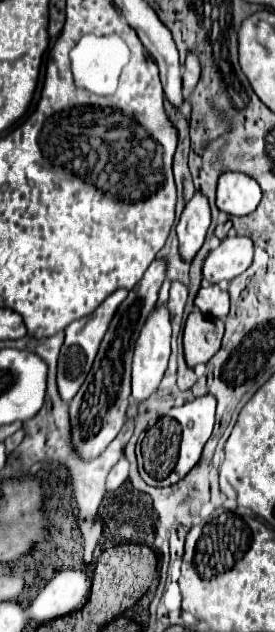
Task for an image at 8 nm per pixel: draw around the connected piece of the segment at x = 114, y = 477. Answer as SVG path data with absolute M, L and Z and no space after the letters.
M121 459L121 461L111 469L111 473L109 473L109 477L107 477L107 489L109 489L109 491L117 491L117 489L123 485L123 481L127 479L127 475L129 475L129 461L127 461L127 459Z

